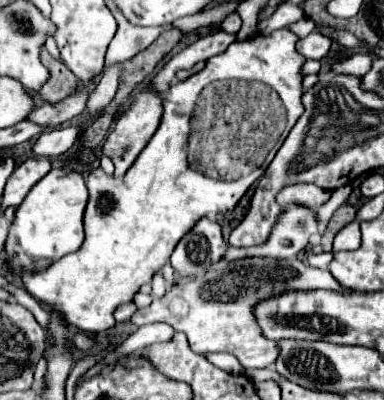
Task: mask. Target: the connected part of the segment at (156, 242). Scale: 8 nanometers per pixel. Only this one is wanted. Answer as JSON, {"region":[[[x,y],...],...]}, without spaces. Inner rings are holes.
{"region":[[[281,28],[269,38],[255,36],[247,42],[233,42],[223,54],[209,58],[203,70],[171,86],[167,102],[163,102],[161,124],[129,172],[123,178],[113,178],[97,168],[87,176],[89,204],[83,246],[45,268],[45,272],[25,272],[21,276],[25,290],[41,304],[61,308],[61,316],[69,320],[69,326],[85,332],[113,328],[113,310],[123,302],[131,302],[141,284],[151,282],[153,274],[169,260],[175,244],[199,218],[231,212],[251,184],[265,174],[275,154],[269,152],[267,162],[257,172],[241,176],[241,180],[205,180],[205,174],[193,172],[187,160],[189,120],[201,90],[213,80],[241,78],[263,82],[281,96],[287,112],[285,128],[293,128],[305,110],[301,104],[301,66],[305,58],[295,50],[297,40],[293,32]],[[255,48],[279,48],[281,52],[275,52],[273,58],[263,58]]]}

